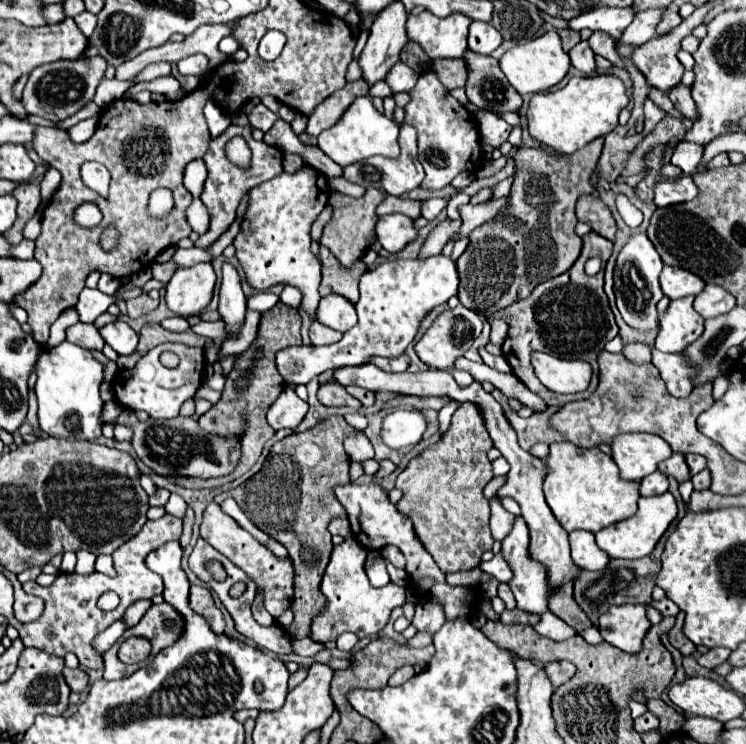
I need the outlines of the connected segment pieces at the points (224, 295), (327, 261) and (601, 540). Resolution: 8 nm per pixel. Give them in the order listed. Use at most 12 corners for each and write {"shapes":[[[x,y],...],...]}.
{"shapes":[[[232,264],[222,266],[218,312],[228,334],[240,330],[246,294]],[[320,246],[321,297],[332,292],[358,302],[358,282],[366,264],[344,268]],[[670,492],[640,498],[638,512],[596,534],[610,558],[648,556],[670,522]]]}

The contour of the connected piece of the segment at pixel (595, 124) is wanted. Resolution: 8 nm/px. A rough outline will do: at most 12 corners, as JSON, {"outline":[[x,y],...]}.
{"outline":[[616,76],[570,78],[532,96],[530,136],[562,154],[612,132]]}

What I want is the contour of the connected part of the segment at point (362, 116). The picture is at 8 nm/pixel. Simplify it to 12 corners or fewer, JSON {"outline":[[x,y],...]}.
{"outline":[[370,96],[320,132],[342,168],[370,156],[398,158],[400,124]]}

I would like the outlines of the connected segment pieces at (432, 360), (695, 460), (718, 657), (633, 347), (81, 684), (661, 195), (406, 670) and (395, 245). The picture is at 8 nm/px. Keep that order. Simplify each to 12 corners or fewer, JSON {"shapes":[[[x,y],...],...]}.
{"shapes":[[[462,304],[444,310],[416,342],[418,358],[450,370],[482,332]],[[686,454],[690,474],[706,468],[706,458],[698,454]],[[712,648],[698,664],[712,670],[726,662],[728,648]],[[644,342],[624,346],[632,362],[650,362],[652,348]],[[64,666],[70,690],[80,694],[88,686],[88,674]],[[692,176],[660,180],[656,206],[690,202],[698,196]],[[412,666],[398,668],[392,678],[390,686],[400,686],[414,676]],[[380,218],[376,238],[396,254],[416,238],[412,218]]]}

